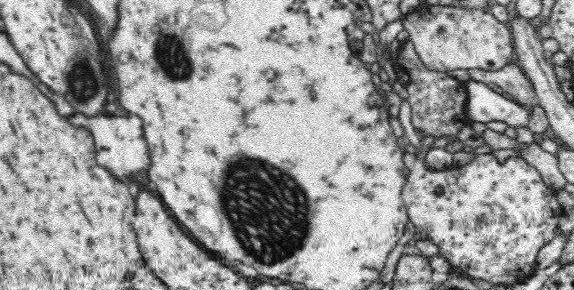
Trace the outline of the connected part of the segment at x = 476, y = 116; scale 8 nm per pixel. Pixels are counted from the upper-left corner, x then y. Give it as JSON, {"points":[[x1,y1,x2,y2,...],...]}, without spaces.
{"points":[[470,81,465,85,468,91,466,114,472,123,486,124,490,121,502,121,515,129,529,127,530,114,523,106,506,99,502,94,498,95,492,89,488,89,484,83]]}

